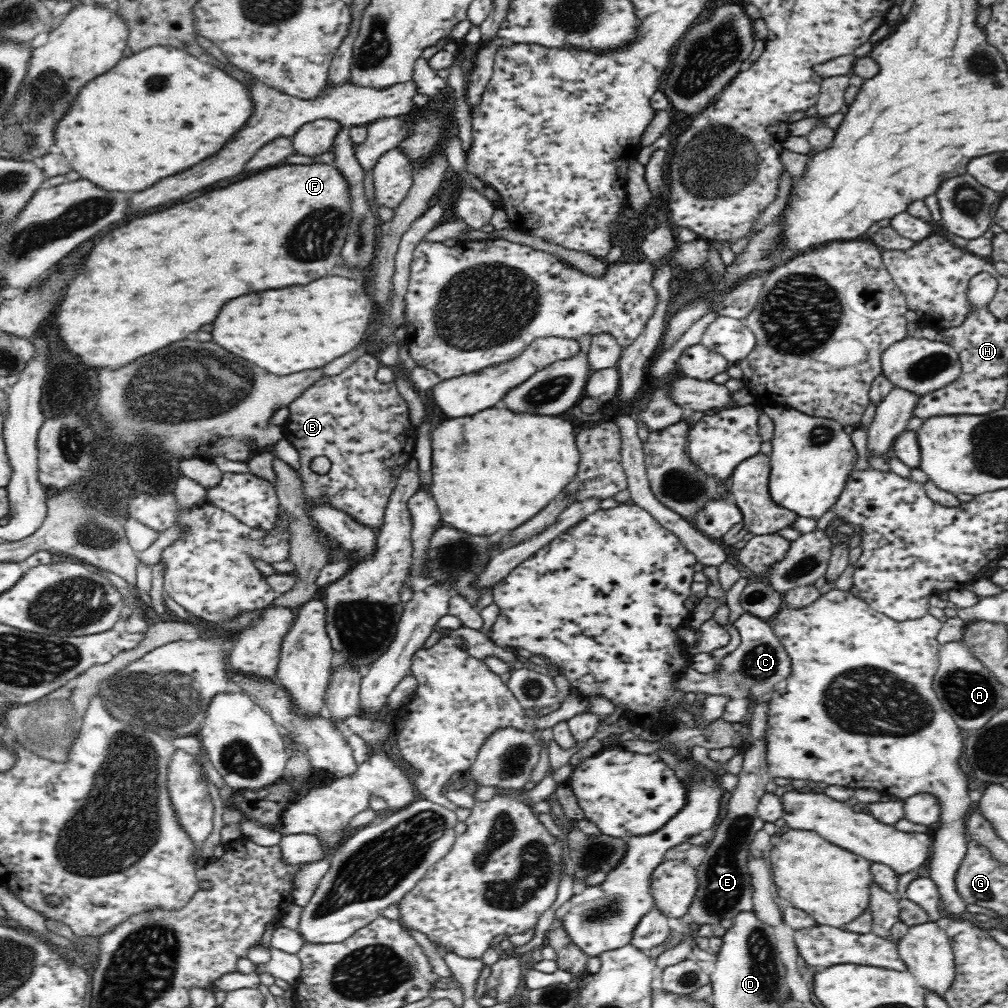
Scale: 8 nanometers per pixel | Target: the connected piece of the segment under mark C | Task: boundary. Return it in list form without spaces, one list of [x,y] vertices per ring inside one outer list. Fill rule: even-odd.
[[[745,611],[745,613],[734,622],[734,626],[739,631],[741,643],[734,652],[726,655],[720,660],[723,666],[718,669],[718,672],[703,674],[687,668],[683,673],[680,673],[677,677],[673,678],[673,690],[679,692],[679,694],[688,694],[688,692],[700,694],[700,692],[703,692],[708,693],[709,695],[730,695],[730,702],[726,704],[722,719],[731,723],[741,722],[744,716],[746,716],[749,703],[747,698],[752,693],[756,695],[758,702],[767,699],[776,686],[781,686],[784,683],[784,680],[786,680],[789,675],[790,666],[792,666],[788,653],[785,651],[785,648],[780,642],[780,639],[776,636],[776,633],[774,633],[774,629],[772,629],[772,625],[770,625],[769,621],[762,620],[761,618],[758,618],[758,616],[754,616],[754,614]]]

